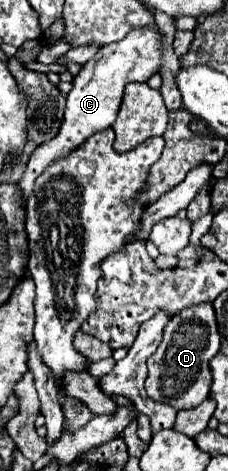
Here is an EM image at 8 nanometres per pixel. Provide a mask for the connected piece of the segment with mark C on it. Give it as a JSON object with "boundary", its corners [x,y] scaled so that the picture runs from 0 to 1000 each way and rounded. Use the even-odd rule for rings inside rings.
{"boundary":[[[654,59],[645,64],[583,64],[539,85],[496,89],[478,98],[443,98],[434,110],[390,132],[364,136],[346,157],[320,166],[311,195],[294,200],[285,246],[276,246],[276,259],[268,259],[268,272],[259,272],[250,289],[232,297],[206,297],[197,306],[171,306],[145,318],[145,327],[127,331],[127,344],[110,352],[110,365],[101,365],[92,382],[75,386],[75,399],[101,412],[92,442],[110,442],[118,416],[127,416],[127,408],[145,408],[145,386],[162,382],[162,374],[180,374],[180,365],[197,365],[197,357],[215,357],[215,348],[232,348],[232,340],[259,340],[268,331],[294,331],[303,323],[338,318],[338,310],[355,310],[390,289],[408,289],[408,280],[443,280],[443,276],[496,268],[496,259],[513,251],[513,238],[522,238],[522,225],[531,225],[531,212],[539,212],[539,187],[566,174],[601,174],[601,170],[636,170],[645,174],[697,149],[697,140],[706,140],[706,72],[689,64],[654,64]]]}

